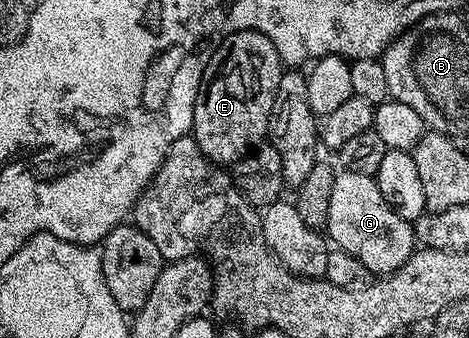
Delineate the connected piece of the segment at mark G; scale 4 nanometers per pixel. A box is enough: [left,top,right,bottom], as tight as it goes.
[325,171,416,275]

